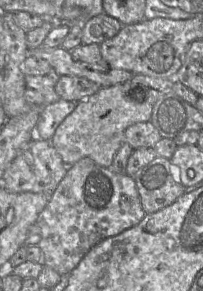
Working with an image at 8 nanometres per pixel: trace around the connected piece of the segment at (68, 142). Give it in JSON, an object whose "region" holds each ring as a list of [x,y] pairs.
{"region":[[[128,83],[116,84],[101,87],[93,95],[77,102],[75,109],[61,122],[50,140],[66,166],[71,166],[82,158],[90,158],[99,166],[110,167],[116,152],[125,142],[125,130],[132,124],[150,121],[152,104],[147,100],[148,91],[145,91],[146,96],[142,101],[132,99],[127,92]]]}

